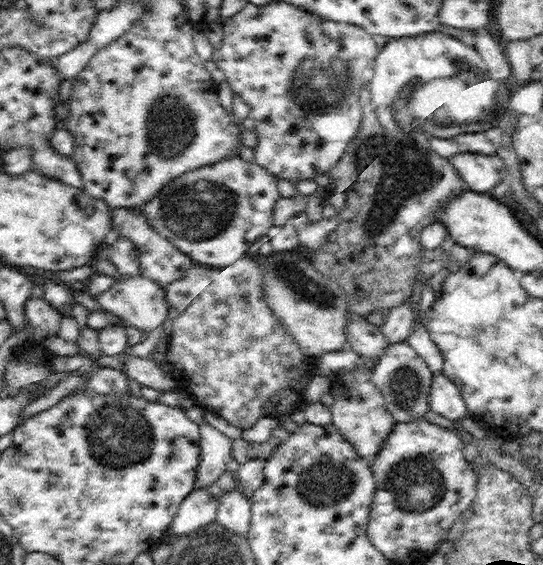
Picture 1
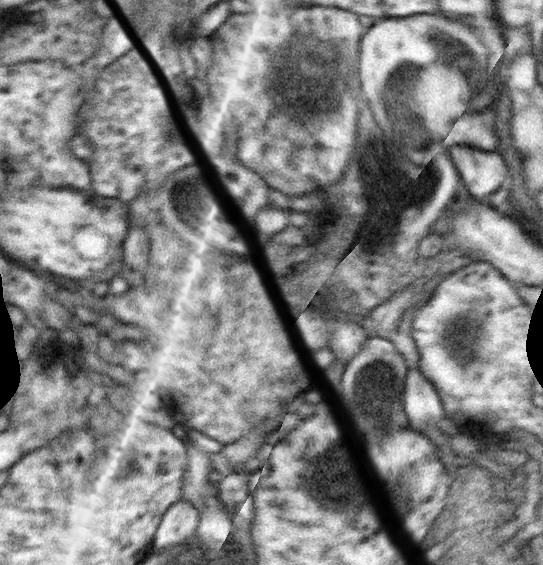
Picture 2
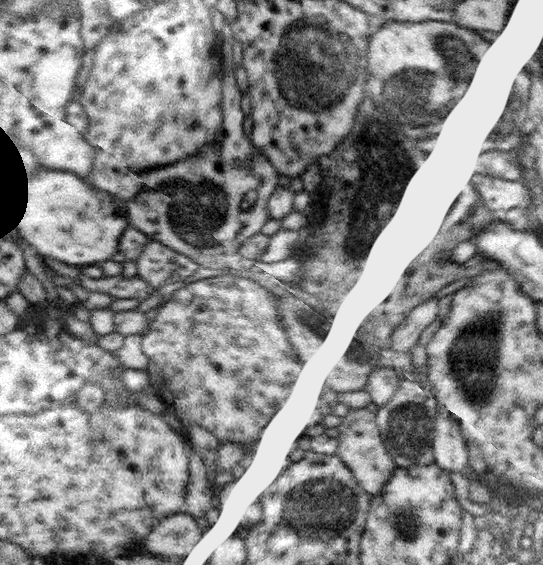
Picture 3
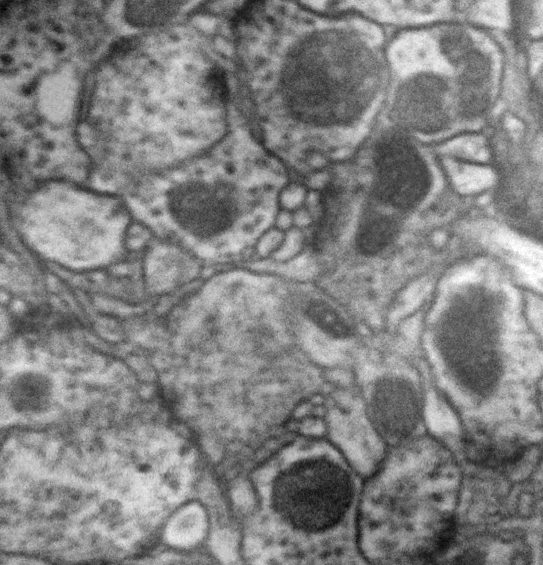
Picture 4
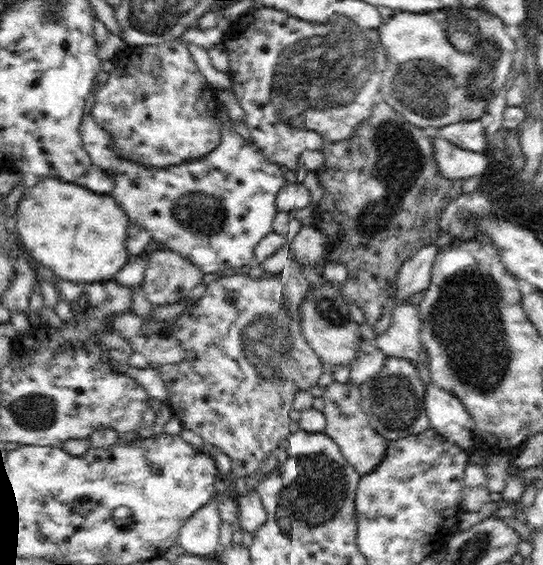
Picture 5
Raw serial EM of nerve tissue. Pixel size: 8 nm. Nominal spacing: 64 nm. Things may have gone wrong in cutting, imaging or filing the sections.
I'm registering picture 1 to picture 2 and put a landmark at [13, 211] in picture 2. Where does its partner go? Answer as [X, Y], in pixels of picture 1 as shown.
[2, 206]

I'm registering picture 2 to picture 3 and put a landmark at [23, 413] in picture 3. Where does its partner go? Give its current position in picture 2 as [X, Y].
[43, 451]

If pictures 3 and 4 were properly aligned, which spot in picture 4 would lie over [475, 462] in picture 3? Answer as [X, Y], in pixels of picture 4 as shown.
[466, 425]

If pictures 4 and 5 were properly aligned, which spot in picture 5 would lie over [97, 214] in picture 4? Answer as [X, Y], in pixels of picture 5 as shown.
[93, 213]

